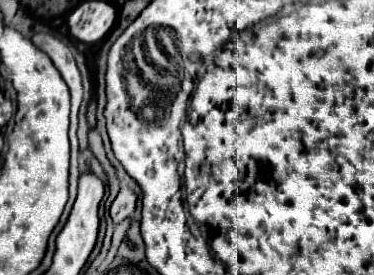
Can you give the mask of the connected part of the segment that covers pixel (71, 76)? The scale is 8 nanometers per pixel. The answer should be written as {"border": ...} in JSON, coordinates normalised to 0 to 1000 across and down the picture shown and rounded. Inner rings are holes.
{"border":[[[94,124],[88,160],[99,175],[110,175],[115,189],[126,189],[147,233],[147,247],[163,262],[174,305],[184,313],[190,335],[190,473],[184,473],[184,509],[190,509],[190,633],[184,633],[184,691],[190,691],[190,720],[179,742],[179,771],[190,764],[190,742],[201,727],[206,705],[206,640],[211,640],[211,611],[206,611],[206,560],[211,560],[211,531],[206,531],[206,415],[211,415],[211,385],[222,364],[222,313],[217,313],[217,276],[211,276],[211,247],[201,233],[201,211],[184,182],[184,167],[136,131],[136,124]]]}

